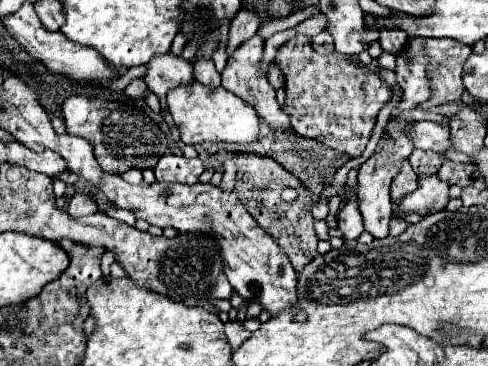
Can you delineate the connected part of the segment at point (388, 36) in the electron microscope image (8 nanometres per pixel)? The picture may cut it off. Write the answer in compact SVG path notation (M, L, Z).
M381 30L379 32L379 44L383 50L389 50L391 54L397 54L407 42L407 34L403 34L403 30Z

